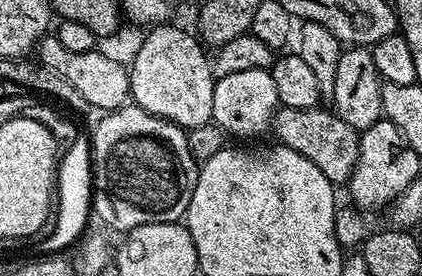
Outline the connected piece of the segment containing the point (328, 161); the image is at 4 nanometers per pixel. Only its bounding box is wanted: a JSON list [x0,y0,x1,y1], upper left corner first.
[272,105,360,187]

